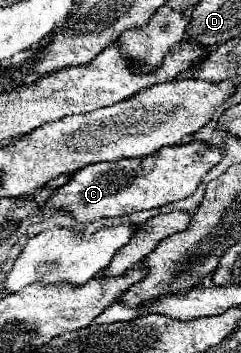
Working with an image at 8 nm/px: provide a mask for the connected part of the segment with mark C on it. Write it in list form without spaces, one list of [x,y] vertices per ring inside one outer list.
[[[185,143],[175,147],[159,149],[157,153],[151,153],[149,157],[137,157],[137,161],[117,161],[117,165],[89,165],[87,169],[79,169],[63,187],[59,187],[53,197],[47,199],[47,207],[63,209],[69,213],[77,223],[93,223],[103,217],[123,217],[135,211],[155,209],[169,203],[175,203],[179,199],[189,197],[197,185],[201,183],[201,177],[221,161],[221,145],[211,147],[207,143]]]

